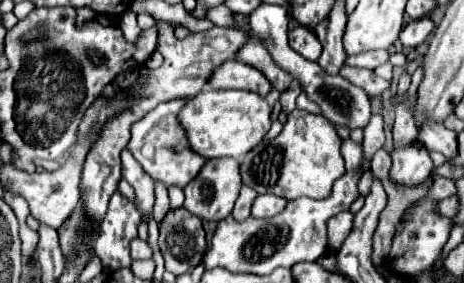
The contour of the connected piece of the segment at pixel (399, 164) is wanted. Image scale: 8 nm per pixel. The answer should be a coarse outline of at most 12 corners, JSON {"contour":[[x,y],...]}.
{"contour":[[423,141],[395,147],[391,177],[417,185],[433,161]]}

